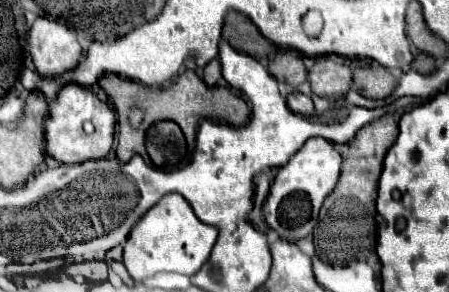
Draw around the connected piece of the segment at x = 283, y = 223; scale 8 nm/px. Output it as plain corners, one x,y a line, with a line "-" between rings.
316,137
304,143
304,147
296,151
292,159
278,171
264,203
264,221
270,229
274,229
280,235
280,239
294,243
312,233
324,199
336,187
340,175
340,163
342,157
334,149
334,145
328,143
326,139

